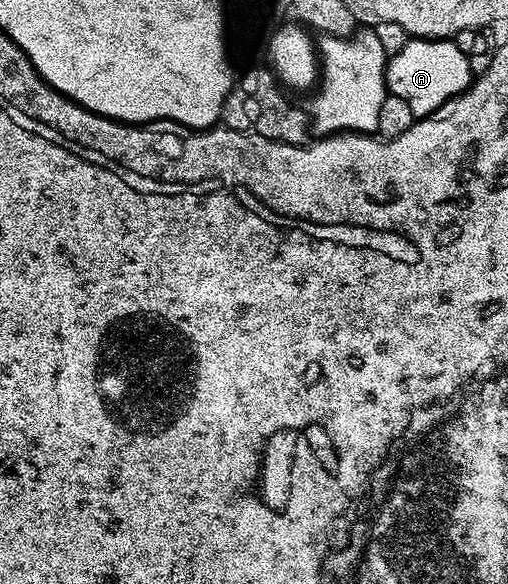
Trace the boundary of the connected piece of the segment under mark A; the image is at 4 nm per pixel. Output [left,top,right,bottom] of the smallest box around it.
[385,39,473,117]

